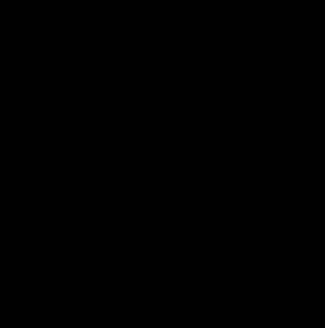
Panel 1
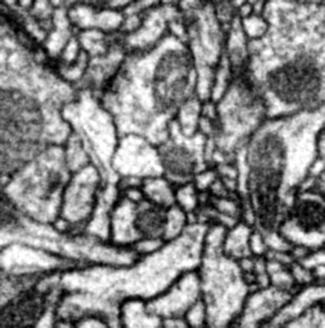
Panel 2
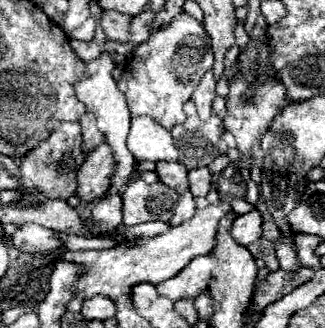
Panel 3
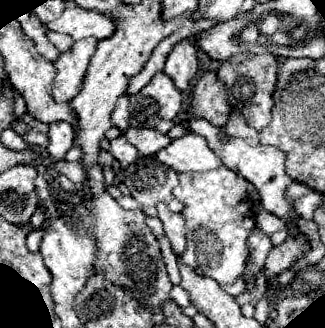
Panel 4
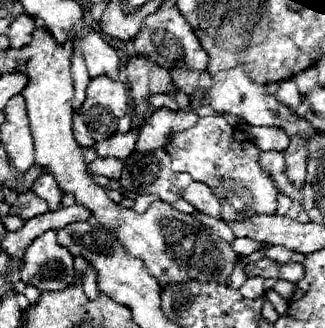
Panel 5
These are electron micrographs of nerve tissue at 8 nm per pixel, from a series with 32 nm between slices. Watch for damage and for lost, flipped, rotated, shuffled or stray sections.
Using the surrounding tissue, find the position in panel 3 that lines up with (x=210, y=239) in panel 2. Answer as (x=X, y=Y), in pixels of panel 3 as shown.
(x=221, y=224)

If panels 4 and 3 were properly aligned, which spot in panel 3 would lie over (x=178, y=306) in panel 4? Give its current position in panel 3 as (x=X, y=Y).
(x=247, y=24)

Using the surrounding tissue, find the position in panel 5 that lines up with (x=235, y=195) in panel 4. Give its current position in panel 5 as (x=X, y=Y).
(x=223, y=132)

